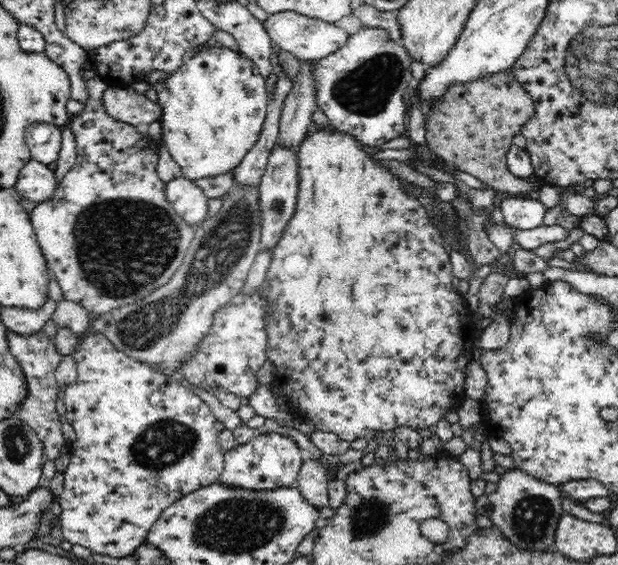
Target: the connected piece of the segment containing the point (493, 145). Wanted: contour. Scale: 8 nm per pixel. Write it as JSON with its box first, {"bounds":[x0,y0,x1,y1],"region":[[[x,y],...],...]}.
{"bounds":[425,67,542,196],"region":[[[511,67],[506,68],[505,71],[494,72],[493,75],[487,74],[479,79],[466,80],[465,83],[453,83],[446,88],[445,95],[441,99],[434,100],[429,108],[425,109],[427,147],[433,154],[443,158],[445,163],[477,177],[489,188],[503,192],[507,196],[509,194],[523,196],[540,189],[542,184],[539,180],[531,184],[529,178],[520,178],[509,173],[505,163],[505,153],[508,153],[507,149],[512,145],[514,136],[521,134],[521,129],[525,127],[525,123],[529,123],[534,113],[533,98],[528,91],[525,91],[519,79],[512,74]]]}

